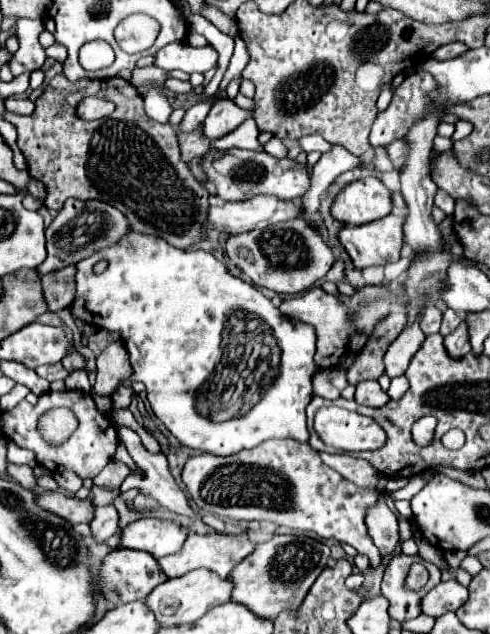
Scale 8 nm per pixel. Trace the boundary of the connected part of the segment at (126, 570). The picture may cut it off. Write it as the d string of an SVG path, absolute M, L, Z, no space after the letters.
M112 550L96 576L96 586L102 592L102 596L110 602L110 604L124 604L124 602L136 602L136 600L144 600L160 582L164 582L166 576L162 576L158 562L148 554L148 552L140 552L140 550Z

